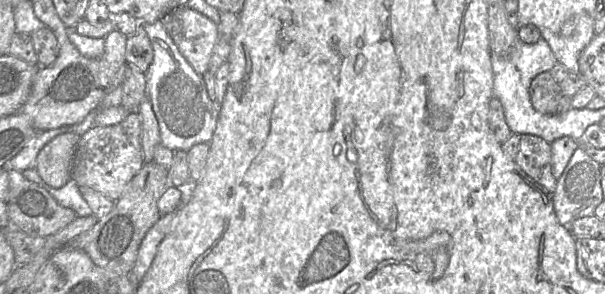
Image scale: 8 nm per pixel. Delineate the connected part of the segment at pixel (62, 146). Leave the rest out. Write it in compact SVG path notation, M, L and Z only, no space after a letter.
M63 133L39 151L35 169L49 186L61 188L71 179L73 159L80 138L75 133Z

